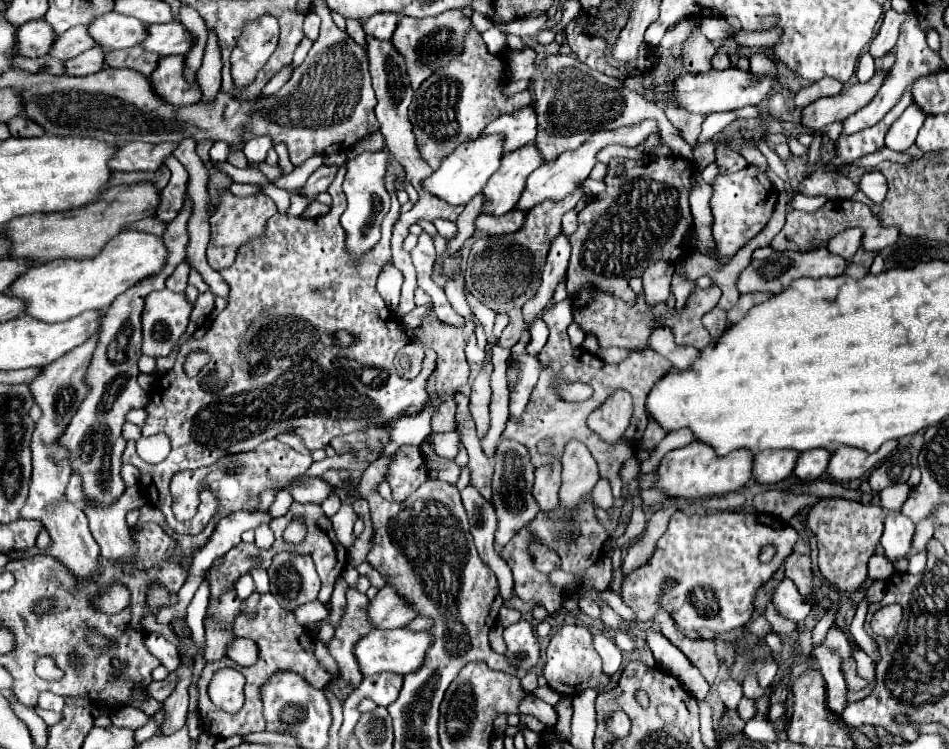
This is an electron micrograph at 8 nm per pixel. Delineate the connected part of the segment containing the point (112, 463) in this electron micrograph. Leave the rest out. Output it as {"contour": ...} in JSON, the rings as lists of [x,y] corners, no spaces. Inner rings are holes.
{"contour":[[[186,200],[182,212],[168,224],[162,236],[170,250],[170,262],[166,264],[162,274],[138,282],[136,286],[120,294],[112,302],[112,306],[106,310],[106,316],[102,320],[102,330],[98,334],[98,344],[96,344],[94,356],[86,372],[86,386],[90,388],[90,392],[86,394],[82,406],[74,414],[72,422],[68,424],[68,430],[60,438],[60,444],[64,444],[70,450],[72,468],[76,472],[82,472],[84,496],[94,502],[112,504],[126,490],[126,484],[120,476],[122,452],[126,444],[126,440],[122,438],[124,416],[130,408],[148,404],[148,394],[136,382],[136,376],[140,374],[138,358],[142,356],[140,354],[140,346],[142,346],[140,314],[144,310],[144,298],[154,290],[164,290],[164,280],[174,272],[176,264],[180,264],[186,258],[188,216],[190,216],[190,202]]]}

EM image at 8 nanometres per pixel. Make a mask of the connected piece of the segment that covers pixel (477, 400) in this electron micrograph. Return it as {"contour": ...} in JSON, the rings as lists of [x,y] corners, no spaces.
{"contour":[[[486,358],[484,368],[480,370],[480,376],[472,384],[472,396],[470,396],[470,414],[472,414],[472,420],[476,422],[476,432],[480,440],[484,440],[490,430],[490,416],[488,416],[488,402],[492,394],[490,374],[492,374],[492,364]]]}

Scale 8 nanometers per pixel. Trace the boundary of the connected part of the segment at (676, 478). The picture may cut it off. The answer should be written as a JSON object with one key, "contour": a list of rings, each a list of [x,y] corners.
{"contour":[[[694,440],[684,448],[666,452],[666,456],[660,460],[660,468],[658,468],[660,480],[656,482],[656,488],[662,488],[670,496],[686,496],[686,498],[736,492],[750,482],[750,458],[754,458],[750,450],[734,450],[734,454],[726,454],[726,458],[718,458],[712,446]]]}

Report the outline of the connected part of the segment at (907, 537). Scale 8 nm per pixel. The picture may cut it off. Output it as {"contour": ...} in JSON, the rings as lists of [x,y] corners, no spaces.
{"contour":[[[890,512],[884,522],[884,534],[880,544],[884,546],[886,558],[894,564],[900,558],[906,558],[912,552],[912,536],[914,536],[914,522],[900,512]]]}

